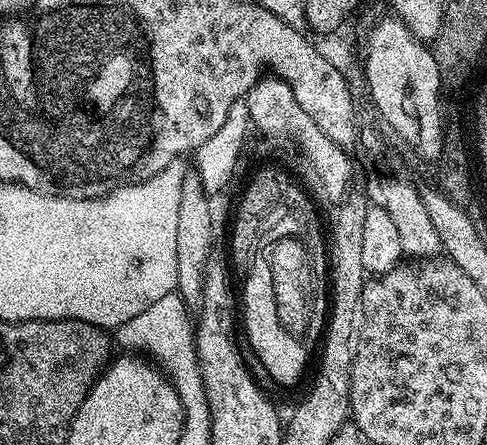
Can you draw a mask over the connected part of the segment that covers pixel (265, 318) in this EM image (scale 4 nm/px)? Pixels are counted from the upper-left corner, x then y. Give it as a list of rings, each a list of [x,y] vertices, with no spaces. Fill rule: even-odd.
[[[256,267],[252,276],[243,277],[242,285],[242,331],[248,334],[248,343],[257,361],[274,382],[284,387],[294,386],[306,375],[300,363],[308,367],[310,359],[304,356],[300,347],[296,347],[296,343],[292,343],[292,339],[288,339],[288,335],[284,335],[284,331],[280,331],[280,323],[276,323],[276,315],[272,315],[272,287],[268,287],[268,271],[264,271],[264,267]]]

